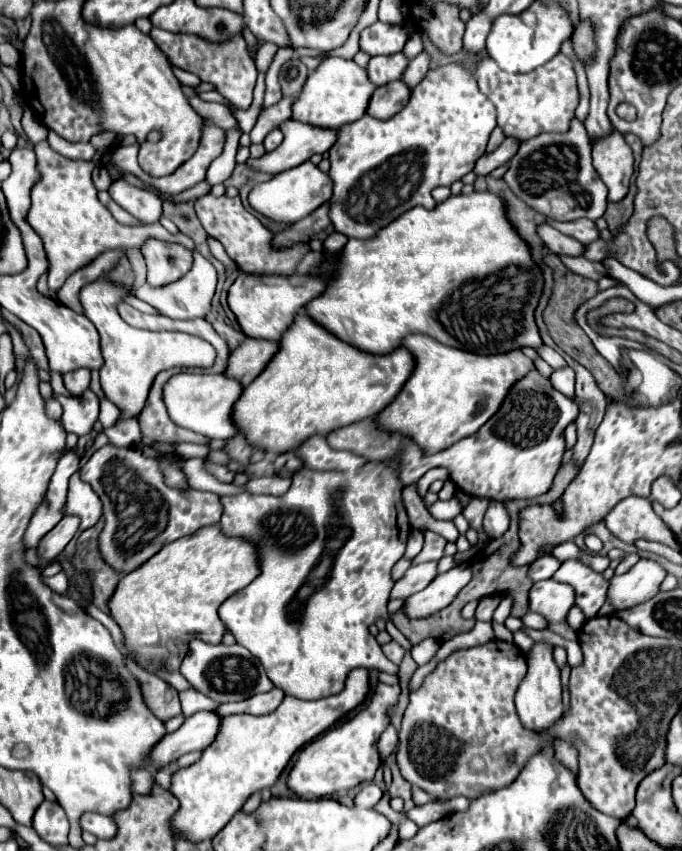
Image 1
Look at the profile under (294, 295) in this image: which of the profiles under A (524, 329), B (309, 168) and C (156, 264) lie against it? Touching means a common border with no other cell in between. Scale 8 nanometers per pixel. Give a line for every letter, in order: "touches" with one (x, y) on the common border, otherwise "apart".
A: touches (318, 294)
B: apart
C: apart

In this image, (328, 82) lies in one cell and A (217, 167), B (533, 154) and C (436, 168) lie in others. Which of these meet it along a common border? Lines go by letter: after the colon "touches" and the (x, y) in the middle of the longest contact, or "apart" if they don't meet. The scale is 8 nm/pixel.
A: apart
B: apart
C: touches (351, 122)

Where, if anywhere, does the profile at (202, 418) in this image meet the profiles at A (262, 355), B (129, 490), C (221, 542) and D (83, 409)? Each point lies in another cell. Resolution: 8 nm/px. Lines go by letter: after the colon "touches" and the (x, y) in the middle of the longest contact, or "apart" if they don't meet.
A: touches (234, 379)
B: apart
C: apart
D: apart

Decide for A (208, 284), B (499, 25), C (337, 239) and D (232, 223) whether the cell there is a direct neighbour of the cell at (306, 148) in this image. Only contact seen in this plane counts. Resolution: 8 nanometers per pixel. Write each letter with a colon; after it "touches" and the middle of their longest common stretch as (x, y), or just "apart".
A: apart
B: apart
C: apart
D: apart

